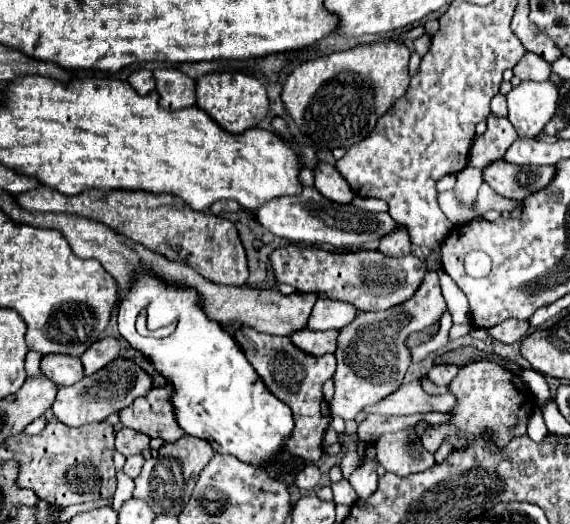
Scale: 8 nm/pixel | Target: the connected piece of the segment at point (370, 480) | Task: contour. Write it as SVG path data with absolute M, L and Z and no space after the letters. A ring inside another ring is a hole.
M363 462L351 476L349 476L351 486L355 488L357 496L365 500L371 496L377 488L377 462Z

